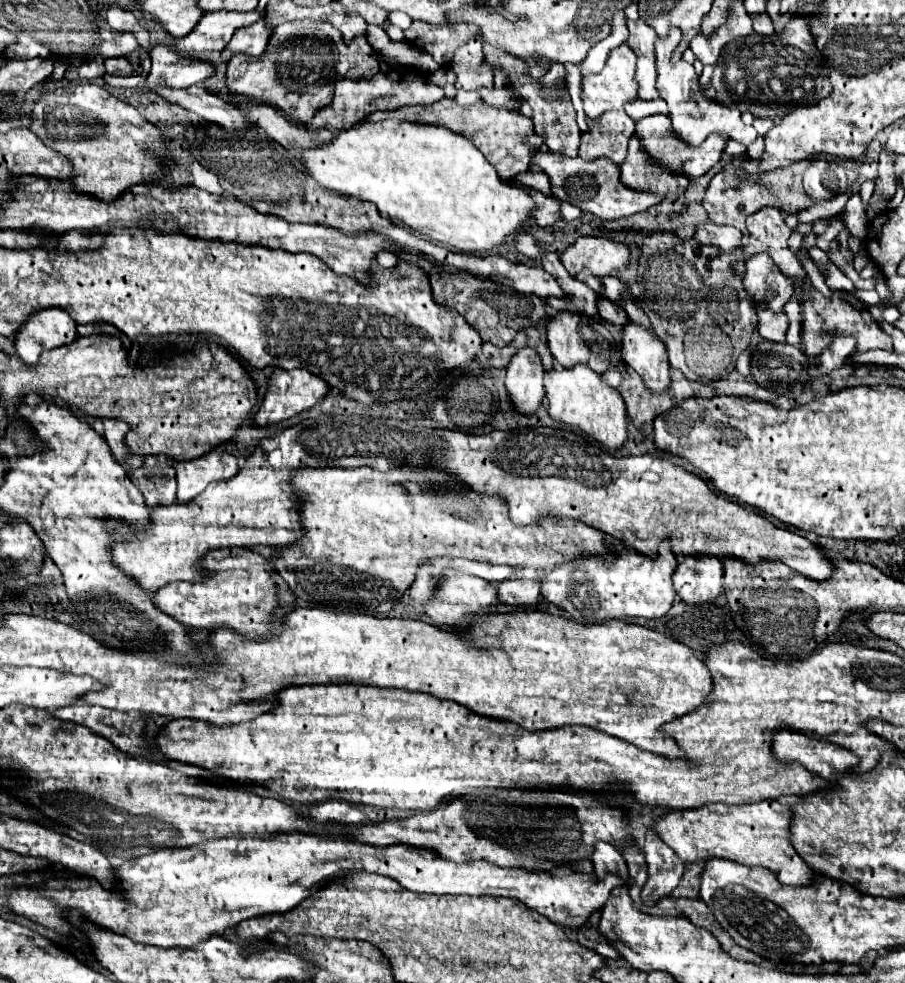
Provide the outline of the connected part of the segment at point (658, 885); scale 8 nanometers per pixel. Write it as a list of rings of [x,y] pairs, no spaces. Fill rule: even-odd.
[[[653,831],[645,837],[643,853],[649,867],[649,881],[645,883],[641,897],[645,903],[653,905],[659,897],[669,895],[679,885],[685,863]]]

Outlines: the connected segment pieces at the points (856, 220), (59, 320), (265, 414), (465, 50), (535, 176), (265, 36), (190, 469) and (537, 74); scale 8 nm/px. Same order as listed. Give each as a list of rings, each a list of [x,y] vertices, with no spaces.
[[[859,194],[850,197],[845,211],[836,216],[844,221],[847,230],[856,238],[864,240],[867,236],[866,206],[862,203]]]
[[[63,309],[37,311],[25,321],[25,325],[21,325],[15,337],[17,355],[27,365],[35,365],[45,349],[73,343],[77,339],[75,327],[77,323]]]
[[[275,369],[269,375],[269,385],[267,385],[267,393],[265,399],[261,403],[261,407],[255,413],[255,425],[271,425],[283,419],[289,419],[309,407],[313,407],[325,393],[329,391],[329,385],[319,379],[317,375],[309,373],[307,369],[293,369],[293,371],[285,371],[285,369]]]
[[[479,35],[457,49],[457,53],[451,59],[451,71],[455,71],[457,75],[455,81],[457,89],[461,87],[465,91],[479,91],[479,89],[493,91],[493,71],[483,59]]]
[[[528,170],[527,172],[515,175],[513,179],[521,181],[524,185],[535,187],[535,189],[539,189],[545,195],[551,195],[551,191],[549,191],[549,179],[547,179],[547,175],[543,172]]]
[[[259,19],[257,23],[245,27],[245,29],[237,29],[237,33],[233,33],[229,45],[225,47],[229,53],[237,55],[237,53],[243,53],[243,55],[261,55],[267,47],[267,41],[269,41],[269,35],[271,31],[265,29],[263,25],[263,19]]]
[[[207,453],[189,461],[173,461],[177,477],[177,503],[193,501],[213,481],[227,481],[237,475],[239,465],[233,455]]]
[[[529,59],[529,61],[525,61],[525,64],[528,68],[530,76],[532,78],[539,79],[550,70],[550,65],[554,63],[546,63],[543,65],[543,63],[535,63],[533,59]]]

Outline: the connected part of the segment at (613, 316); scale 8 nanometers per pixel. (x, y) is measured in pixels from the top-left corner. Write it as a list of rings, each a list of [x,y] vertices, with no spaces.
[[[599,299],[599,315],[607,323],[613,323],[613,325],[619,325],[619,327],[623,327],[625,321],[629,321],[627,313],[617,303],[613,303],[609,299]]]

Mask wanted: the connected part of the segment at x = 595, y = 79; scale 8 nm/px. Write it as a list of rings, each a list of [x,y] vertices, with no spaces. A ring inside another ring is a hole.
[[[621,45],[617,47],[601,73],[597,75],[589,75],[583,77],[583,93],[581,99],[585,103],[585,113],[587,117],[591,117],[593,121],[597,121],[597,117],[601,117],[605,111],[609,109],[623,109],[627,103],[637,99],[637,81],[635,81],[635,53],[629,49],[629,45]]]

